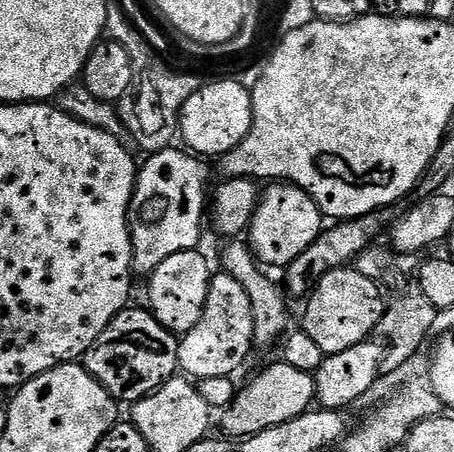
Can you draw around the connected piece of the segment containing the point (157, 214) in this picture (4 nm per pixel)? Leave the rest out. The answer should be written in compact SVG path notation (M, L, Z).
M169 149L167 151L153 151L147 156L148 159L145 163L139 164L136 172L136 188L132 194L132 200L128 206L128 232L132 238L132 270L137 276L144 275L143 277L151 276L154 269L158 269L158 265L162 265L162 261L166 261L166 257L174 257L174 253L182 253L183 251L195 251L201 246L200 244L200 222L205 222L206 219L206 204L210 199L210 187L208 191L208 178L211 177L212 171L207 167L207 162L200 161L197 167L188 167L189 152L184 149Z

